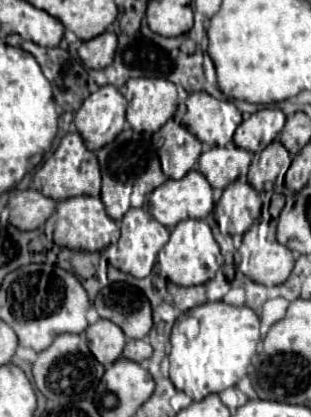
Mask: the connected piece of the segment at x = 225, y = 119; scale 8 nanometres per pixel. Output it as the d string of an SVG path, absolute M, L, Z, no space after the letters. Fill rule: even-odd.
M204 91L190 93L186 107L188 111L184 125L190 129L190 133L194 133L194 137L210 147L222 147L232 141L236 127L242 123L242 114L236 109L235 103L228 99L214 99Z

